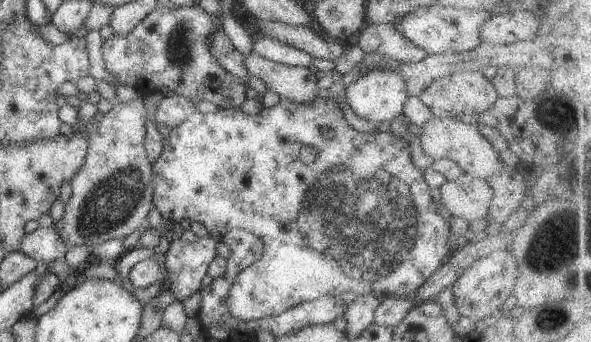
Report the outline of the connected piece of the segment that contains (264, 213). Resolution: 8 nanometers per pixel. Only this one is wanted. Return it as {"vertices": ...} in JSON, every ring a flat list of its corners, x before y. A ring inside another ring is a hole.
{"vertices":[[335,97,314,98,308,104,298,104,292,100,280,99,276,105,263,108,259,114,245,114,240,109,219,109,216,113,194,112,182,124,169,130,164,135,165,150,162,150,158,160,153,162,152,190,153,206,166,221,179,222,184,218,190,222,202,224,210,235,221,236,233,228,248,230,256,234,264,243,264,252,255,264,246,267,238,276,229,290,229,309,231,316,240,321,254,322,265,316,278,316,289,308,326,295,340,296,349,305,357,297,364,294,380,295,382,297,395,295,396,297,414,296,432,276,432,273,445,262,452,252,448,246,451,235,449,224,443,218,443,212,436,207,430,196,430,186,424,179,423,170,413,164,409,143,400,135,392,132,388,127,379,127,371,133,364,133,352,129],[324,130,332,130,334,136,325,138],[302,148,314,148,317,152,316,161,311,164,302,162,300,154]]}

